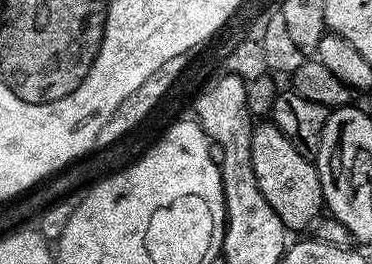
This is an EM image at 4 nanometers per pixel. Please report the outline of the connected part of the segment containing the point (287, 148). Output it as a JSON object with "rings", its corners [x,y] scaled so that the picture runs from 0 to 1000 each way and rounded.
{"rings":[[[728,462],[683,481],[675,538],[675,614],[685,648],[688,697],[694,697],[696,720],[707,727],[707,758],[718,758],[718,773],[728,773],[728,788],[739,788],[739,818],[750,818],[750,833],[761,833],[769,875],[809,871],[849,833],[852,807],[866,807],[866,705],[849,625],[833,602],[812,591],[790,561],[790,549],[755,508],[755,492]]]}

